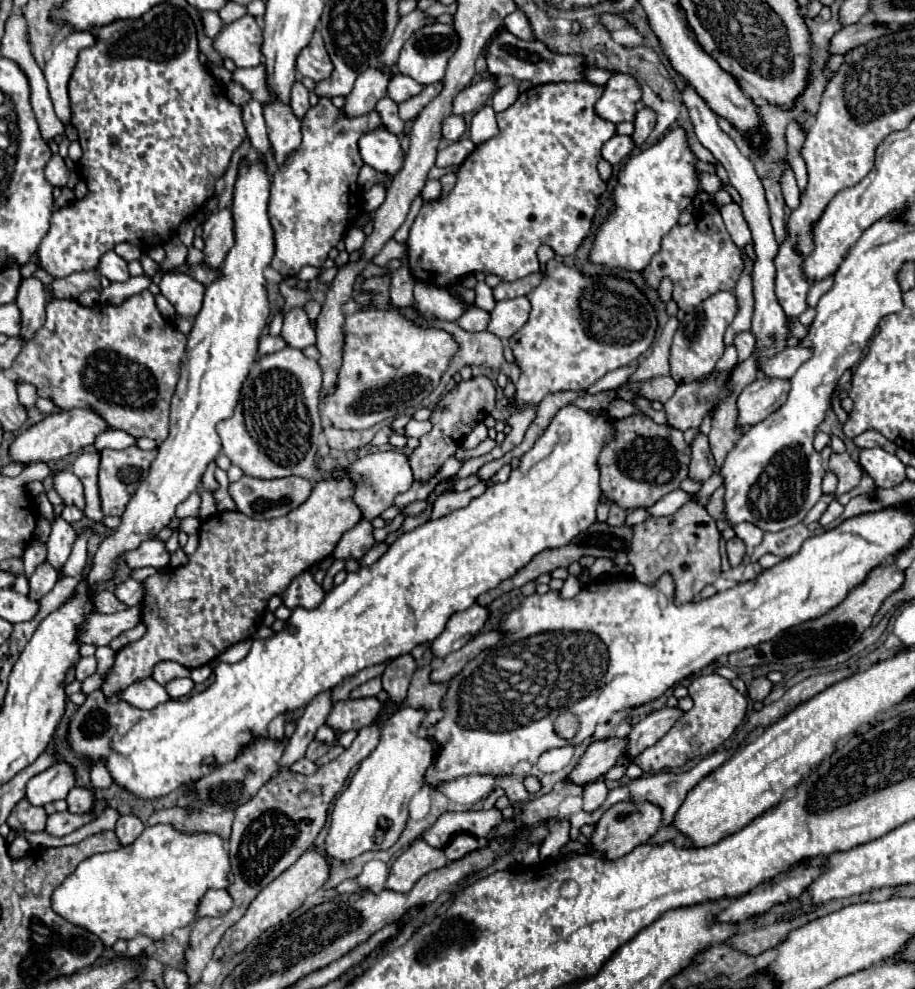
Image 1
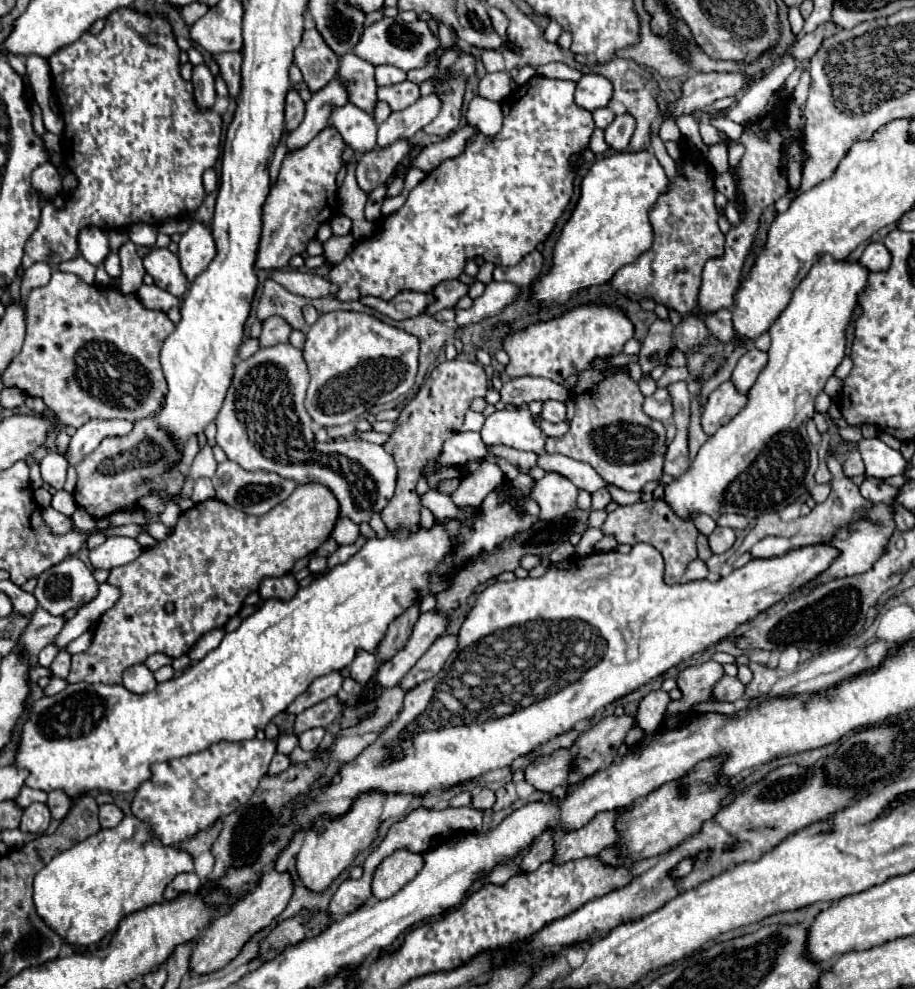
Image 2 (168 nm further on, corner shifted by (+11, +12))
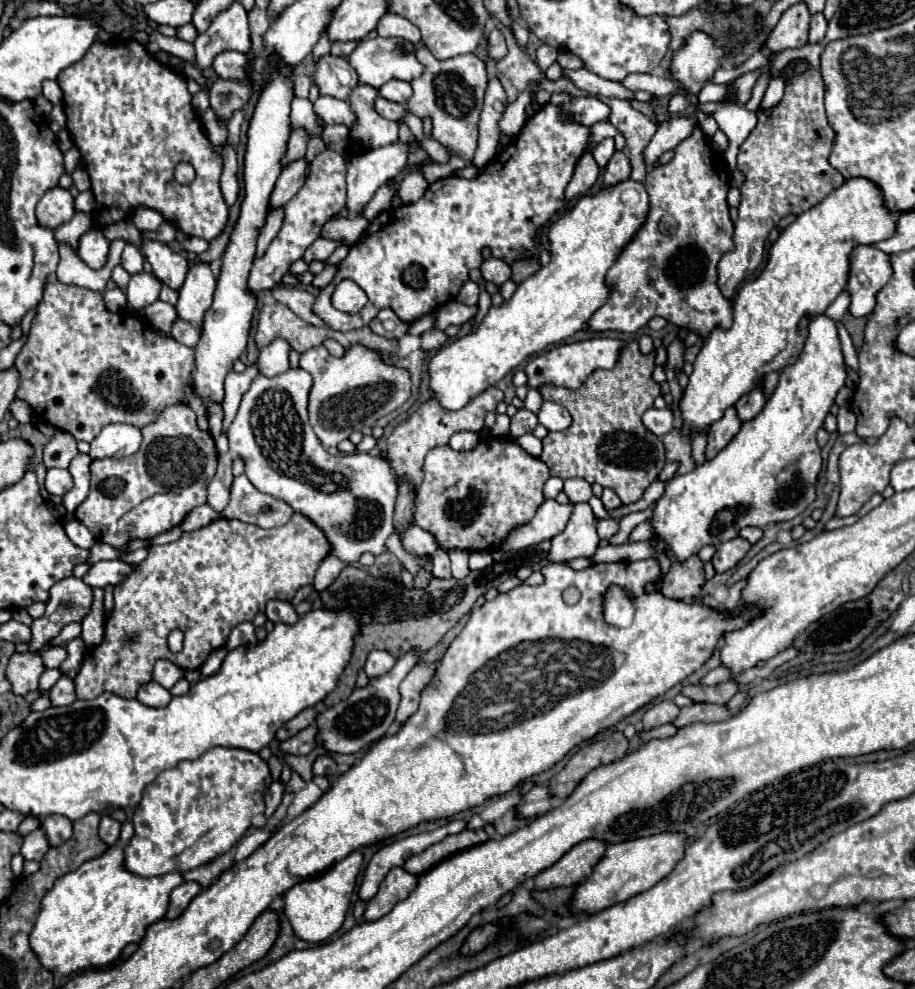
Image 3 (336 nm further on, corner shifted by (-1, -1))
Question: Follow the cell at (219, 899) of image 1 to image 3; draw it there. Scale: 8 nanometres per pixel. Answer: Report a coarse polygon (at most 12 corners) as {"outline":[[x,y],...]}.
{"outline":[[195,881],[175,887],[167,919],[175,919],[187,909],[201,885]]}

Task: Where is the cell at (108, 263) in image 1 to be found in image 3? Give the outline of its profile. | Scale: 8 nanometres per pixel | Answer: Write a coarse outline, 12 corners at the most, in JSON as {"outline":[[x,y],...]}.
{"outline":[[91,229],[79,239],[79,257],[89,267],[107,263],[109,239]]}

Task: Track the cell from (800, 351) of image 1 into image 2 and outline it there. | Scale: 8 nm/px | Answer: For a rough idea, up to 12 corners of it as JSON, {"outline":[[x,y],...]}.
{"outline":[[749,346],[731,374],[731,382],[747,394],[767,354]]}

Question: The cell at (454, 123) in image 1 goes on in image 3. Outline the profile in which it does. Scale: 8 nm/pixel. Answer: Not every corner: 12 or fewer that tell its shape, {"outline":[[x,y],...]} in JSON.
{"outline":[[473,53],[425,65],[407,109],[433,119],[451,155],[471,159],[489,83]]}

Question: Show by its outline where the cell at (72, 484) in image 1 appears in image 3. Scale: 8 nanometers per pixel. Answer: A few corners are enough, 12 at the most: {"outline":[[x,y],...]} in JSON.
{"outline":[[49,469],[45,487],[51,495],[65,495],[73,489],[67,469]]}

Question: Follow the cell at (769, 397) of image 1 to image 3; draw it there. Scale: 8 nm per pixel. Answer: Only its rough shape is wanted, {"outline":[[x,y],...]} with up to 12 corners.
{"outline":[[735,407],[711,427],[707,459],[713,459],[739,433]]}

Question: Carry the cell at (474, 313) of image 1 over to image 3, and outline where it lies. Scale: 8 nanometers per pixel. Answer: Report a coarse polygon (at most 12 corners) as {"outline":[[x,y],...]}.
{"outline":[[431,329],[421,335],[421,347],[433,351],[449,343],[441,329]]}

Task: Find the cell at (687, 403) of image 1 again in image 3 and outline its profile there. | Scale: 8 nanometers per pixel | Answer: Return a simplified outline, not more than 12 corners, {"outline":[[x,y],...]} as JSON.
{"outline":[[647,409],[643,425],[663,437],[673,429],[673,411]]}

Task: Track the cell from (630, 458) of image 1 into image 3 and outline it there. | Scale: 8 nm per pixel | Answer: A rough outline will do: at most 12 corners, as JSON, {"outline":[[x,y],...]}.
{"outline":[[631,341],[581,389],[539,389],[569,429],[543,439],[551,477],[625,505],[665,467],[655,355]]}

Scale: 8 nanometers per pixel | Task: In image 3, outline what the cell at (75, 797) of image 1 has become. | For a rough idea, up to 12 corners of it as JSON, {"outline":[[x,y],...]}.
{"outline":[[51,815],[41,825],[53,847],[73,835],[73,823],[63,815]]}

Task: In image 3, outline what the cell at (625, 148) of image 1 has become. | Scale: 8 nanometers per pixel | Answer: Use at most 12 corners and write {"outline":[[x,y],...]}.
{"outline":[[613,139],[603,141],[593,149],[593,157],[601,169],[615,153]]}

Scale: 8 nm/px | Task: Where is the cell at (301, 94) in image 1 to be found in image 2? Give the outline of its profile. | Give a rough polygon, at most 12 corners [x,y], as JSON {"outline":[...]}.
{"outline":[[297,90],[285,102],[285,130],[295,130],[303,122],[305,102]]}

